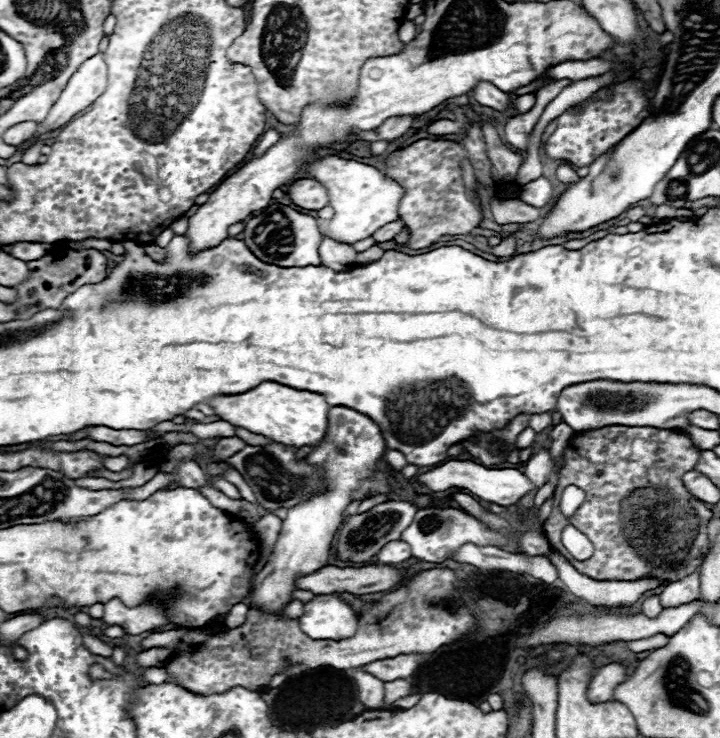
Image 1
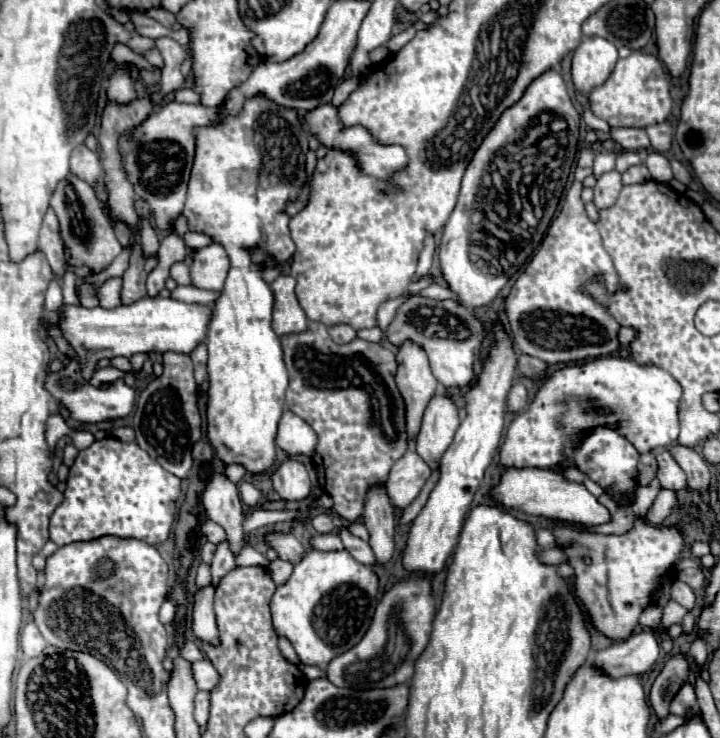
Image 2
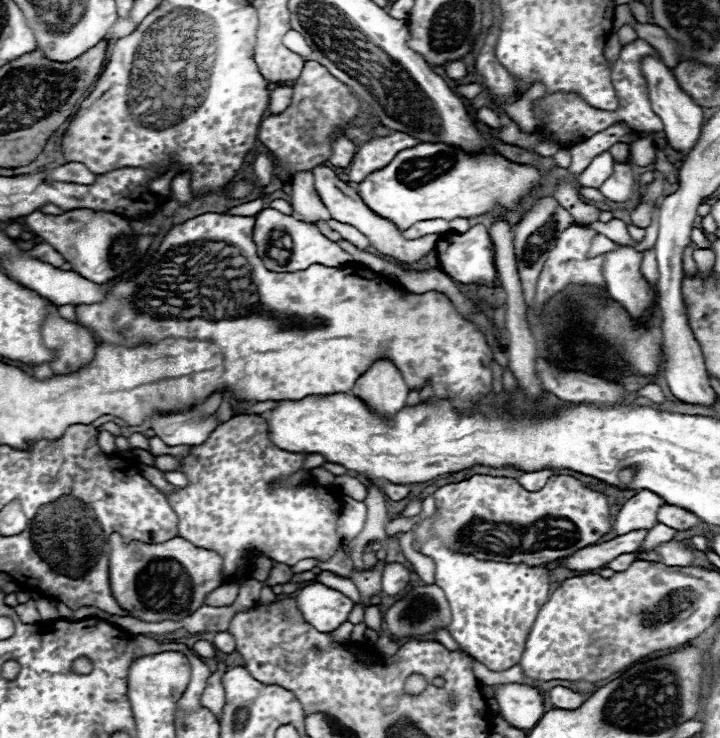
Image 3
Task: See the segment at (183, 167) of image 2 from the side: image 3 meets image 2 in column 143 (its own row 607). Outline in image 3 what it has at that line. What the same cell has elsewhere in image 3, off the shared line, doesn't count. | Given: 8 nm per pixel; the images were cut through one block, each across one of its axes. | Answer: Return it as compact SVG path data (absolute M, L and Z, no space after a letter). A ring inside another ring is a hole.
M118 532L108 538L110 550L110 588L116 602L134 618L144 622L182 620L196 612L208 592L222 586L222 558L214 550L204 550L176 536L162 544L124 542Z

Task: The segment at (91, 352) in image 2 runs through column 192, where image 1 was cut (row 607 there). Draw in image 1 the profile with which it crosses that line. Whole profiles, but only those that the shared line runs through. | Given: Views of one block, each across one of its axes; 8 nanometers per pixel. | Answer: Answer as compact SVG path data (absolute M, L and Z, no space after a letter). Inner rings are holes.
M316 596L304 604L300 630L312 640L344 640L356 634L358 618L354 610L336 596Z

